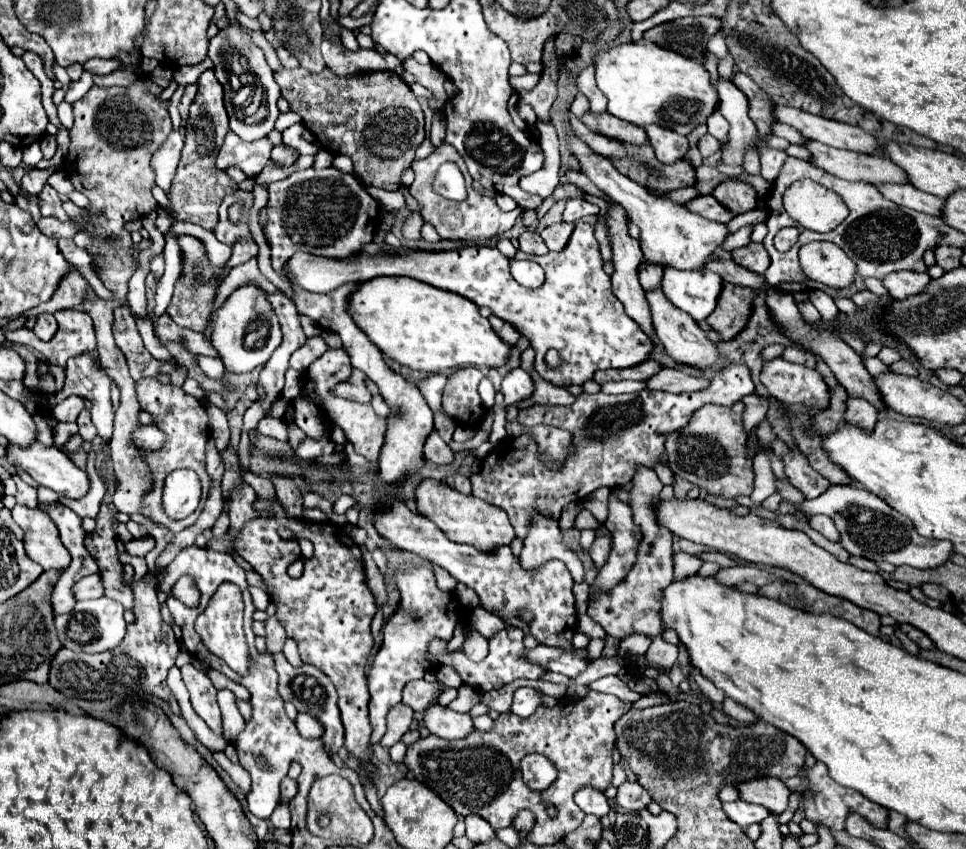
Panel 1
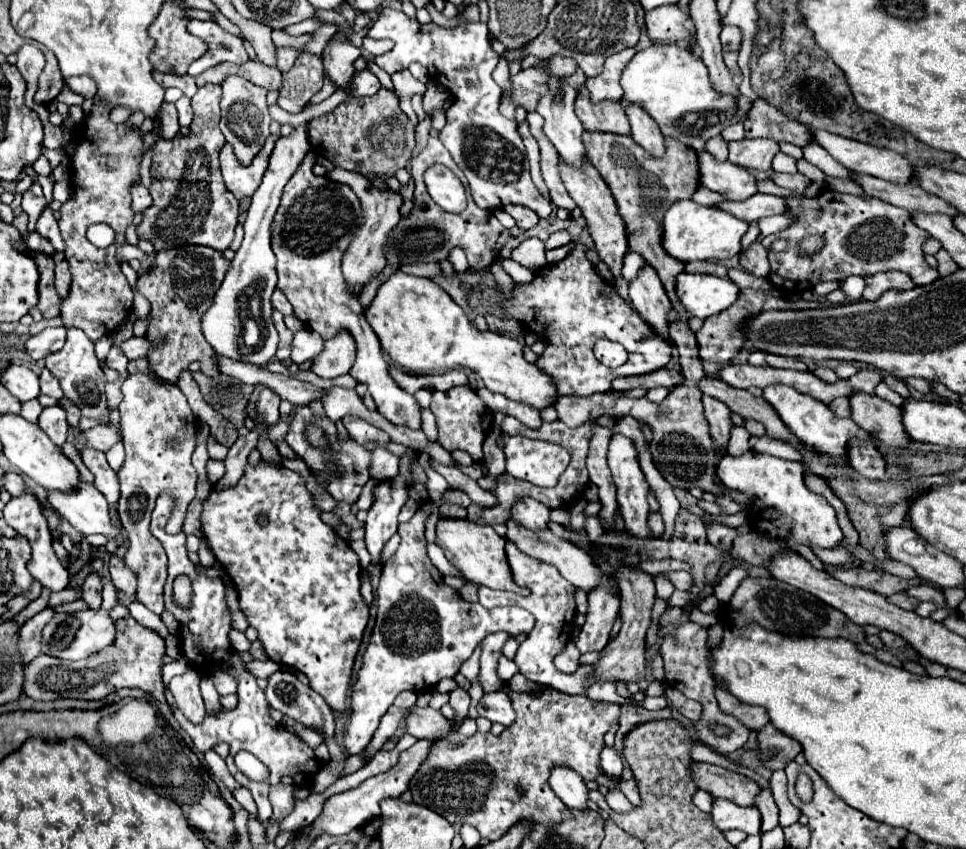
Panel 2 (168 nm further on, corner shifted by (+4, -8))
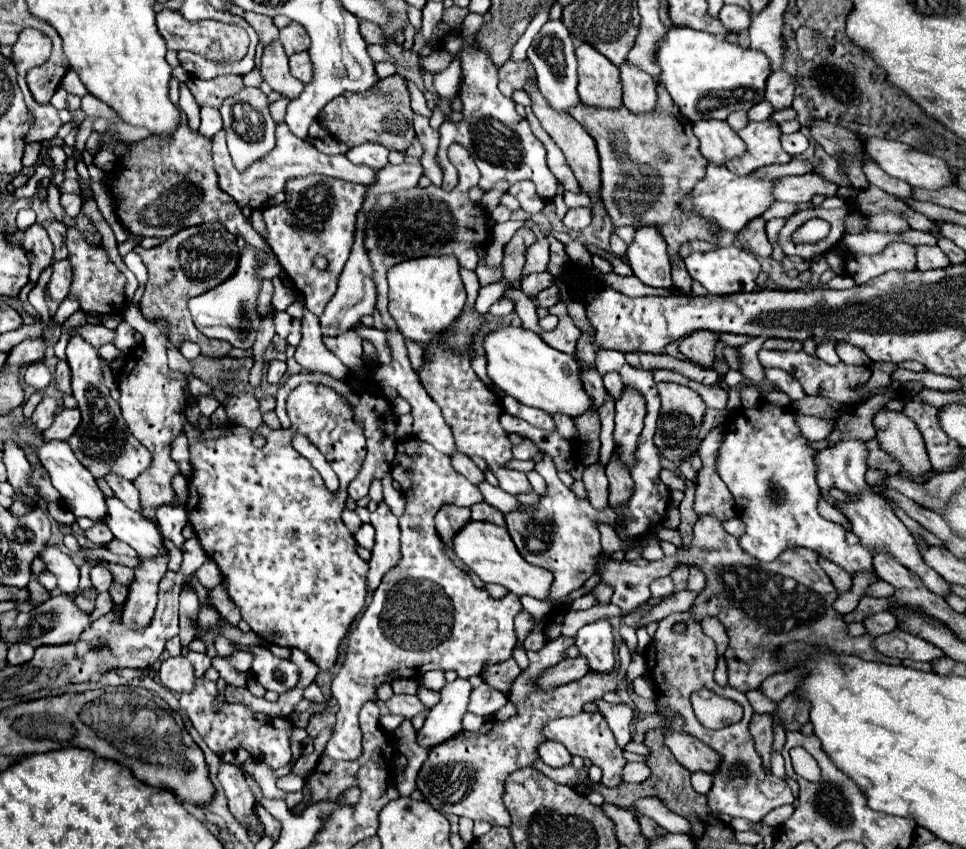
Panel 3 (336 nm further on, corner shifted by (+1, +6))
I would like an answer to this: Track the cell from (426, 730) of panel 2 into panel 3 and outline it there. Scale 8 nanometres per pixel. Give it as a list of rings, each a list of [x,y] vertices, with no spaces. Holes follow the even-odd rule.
[[[393,696],[391,700],[385,702],[387,708],[393,712],[393,714],[399,714],[403,718],[413,718],[417,714],[423,714],[425,710],[429,710],[421,700],[419,696]]]

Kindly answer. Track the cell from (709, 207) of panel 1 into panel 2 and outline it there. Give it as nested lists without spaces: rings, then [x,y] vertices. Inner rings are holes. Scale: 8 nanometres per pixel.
[[[758,192],[742,202],[722,202],[722,204],[718,204],[718,208],[726,210],[732,216],[752,222],[752,220],[760,220],[766,216],[774,216],[774,214],[784,214],[788,208],[788,202],[786,202],[786,198]]]

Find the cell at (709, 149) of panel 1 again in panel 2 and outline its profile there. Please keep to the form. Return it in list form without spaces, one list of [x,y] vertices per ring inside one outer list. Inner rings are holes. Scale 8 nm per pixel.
[[[720,135],[706,142],[706,150],[708,150],[716,160],[720,160],[720,162],[728,158],[728,142]]]

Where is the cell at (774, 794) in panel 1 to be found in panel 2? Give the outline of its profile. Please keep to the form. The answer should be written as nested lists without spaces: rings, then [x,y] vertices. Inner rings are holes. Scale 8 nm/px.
[[[692,762],[690,774],[700,790],[710,792],[714,798],[728,798],[740,806],[752,806],[760,792],[760,786],[754,780],[722,766]]]

